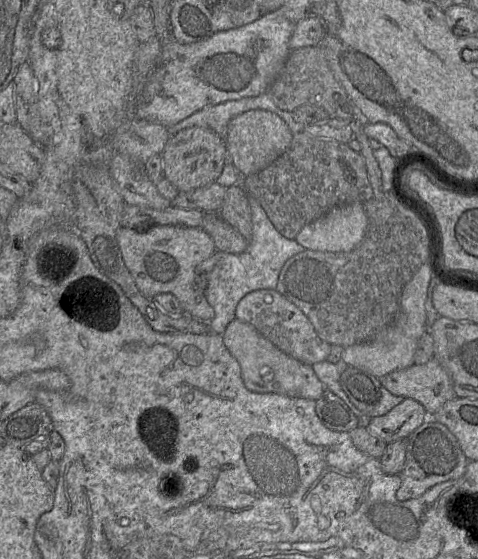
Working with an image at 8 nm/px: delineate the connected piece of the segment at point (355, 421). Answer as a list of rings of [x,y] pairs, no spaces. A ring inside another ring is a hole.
[[[325,389],[321,397],[315,402],[317,416],[331,430],[350,432],[364,422],[338,396],[328,389]]]

